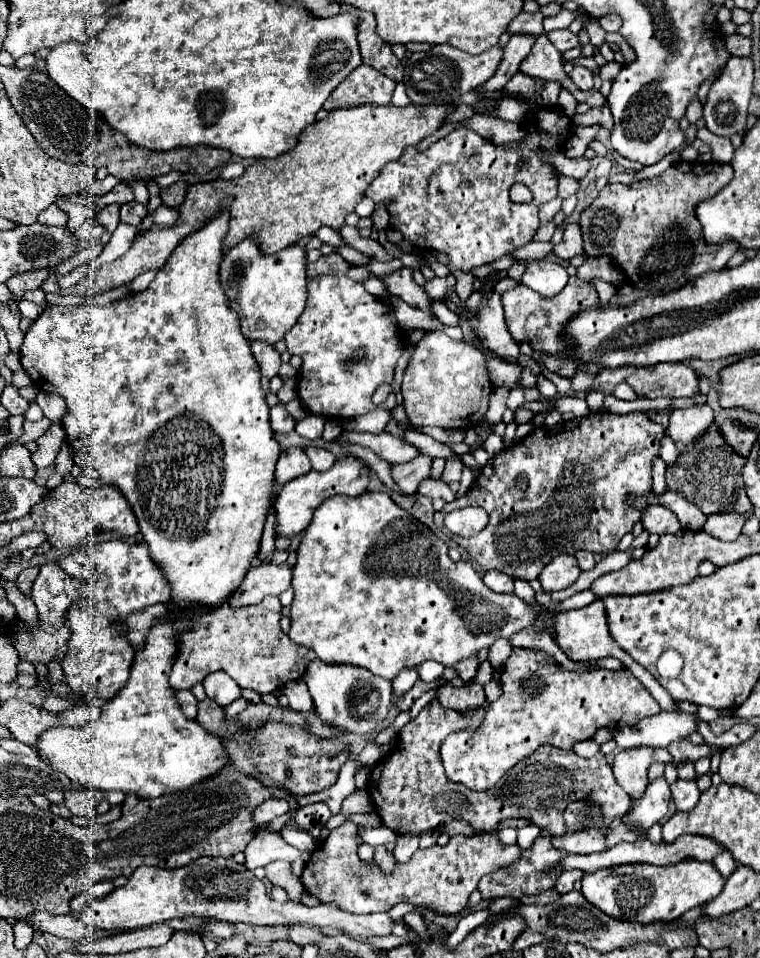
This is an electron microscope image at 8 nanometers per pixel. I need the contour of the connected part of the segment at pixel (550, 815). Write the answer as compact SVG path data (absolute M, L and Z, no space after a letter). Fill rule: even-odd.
M431 701L421 709L421 713L415 719L411 719L399 731L395 749L391 753L387 753L377 763L377 767L373 767L373 771L369 775L369 783L367 783L367 793L369 793L369 797L371 797L373 805L375 805L375 811L383 819L385 827L393 829L399 835L403 835L403 833L421 835L421 833L425 833L429 829L439 827L445 821L463 819L477 833L487 833L487 831L495 831L501 819L523 817L523 819L529 819L531 823L535 823L537 827L541 827L545 833L559 835L559 833L565 833L563 809L571 801L593 799L595 803L601 805L607 825L615 817L623 817L629 811L629 797L617 785L617 781L613 777L613 769L605 761L603 753L597 753L591 759L583 759L583 757L577 757L573 751L565 751L565 749L559 749L559 747L553 747L553 745L543 745L531 757L527 757L527 777L513 777L513 783L511 783L511 777L505 777L501 787L493 787L493 789L487 789L487 791L471 791L471 789L467 789L467 785L447 779L443 763L441 763L441 743L443 743L443 739L447 739L447 735L453 733L453 731L477 729L481 725L481 721L483 721L483 715L485 715L483 709L473 711L471 715L463 715L459 711L443 707L439 701Z

